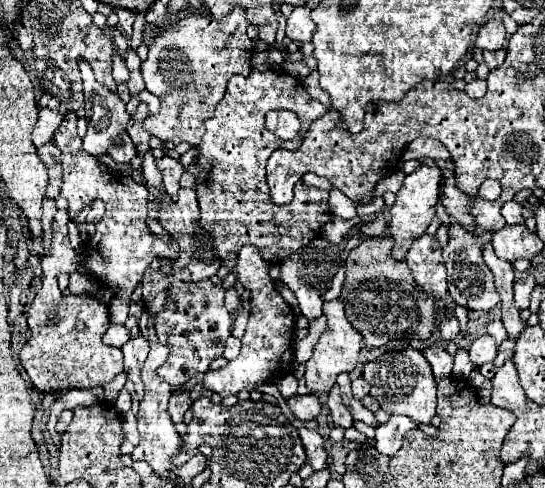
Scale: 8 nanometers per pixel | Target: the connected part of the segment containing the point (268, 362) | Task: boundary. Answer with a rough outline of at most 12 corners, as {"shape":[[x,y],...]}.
{"shape":[[258,248],[238,254],[250,318],[238,358],[188,382],[222,398],[292,366],[294,312]]}

